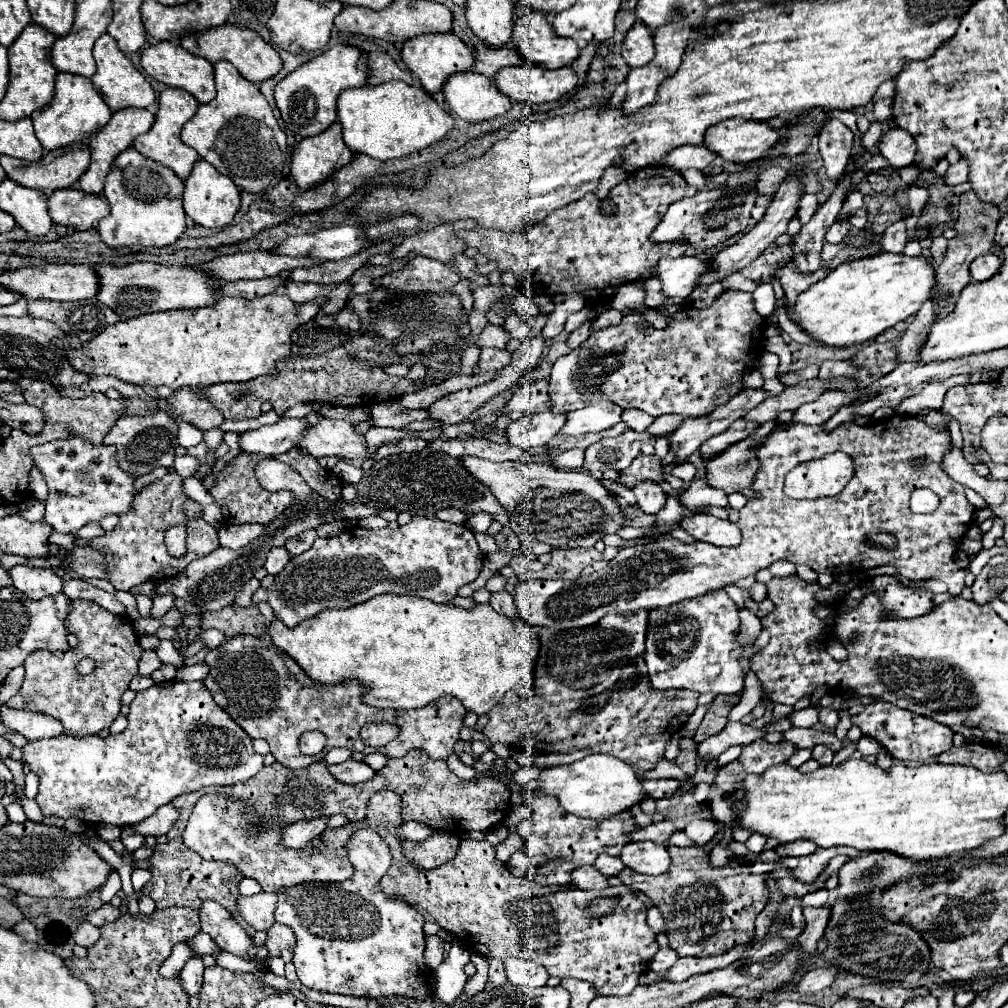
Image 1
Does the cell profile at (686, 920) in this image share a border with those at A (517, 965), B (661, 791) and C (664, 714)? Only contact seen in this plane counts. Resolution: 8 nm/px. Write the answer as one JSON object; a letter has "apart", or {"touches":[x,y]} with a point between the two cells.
{"A":"apart","B":"apart","C":"apart"}

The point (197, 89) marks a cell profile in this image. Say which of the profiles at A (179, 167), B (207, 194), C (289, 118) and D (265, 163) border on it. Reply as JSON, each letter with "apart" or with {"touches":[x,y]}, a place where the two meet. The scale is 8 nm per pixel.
{"A":{"touches":[185,91]},"B":"apart","C":"apart","D":{"touches":[214,86]}}

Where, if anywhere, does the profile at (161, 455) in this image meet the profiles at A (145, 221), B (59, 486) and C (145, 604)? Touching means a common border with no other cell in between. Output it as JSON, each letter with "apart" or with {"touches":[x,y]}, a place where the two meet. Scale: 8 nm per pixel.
{"A":"apart","B":{"touches":[118,460]},"C":"apart"}

